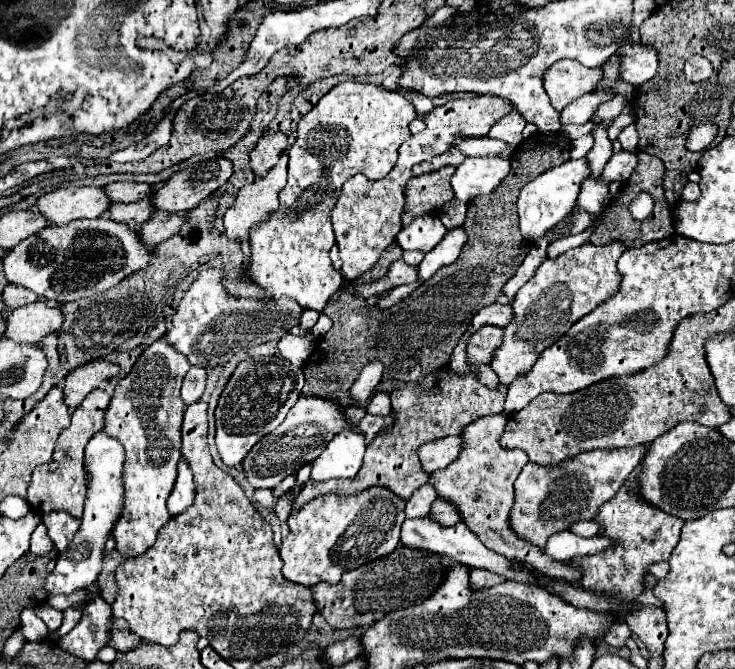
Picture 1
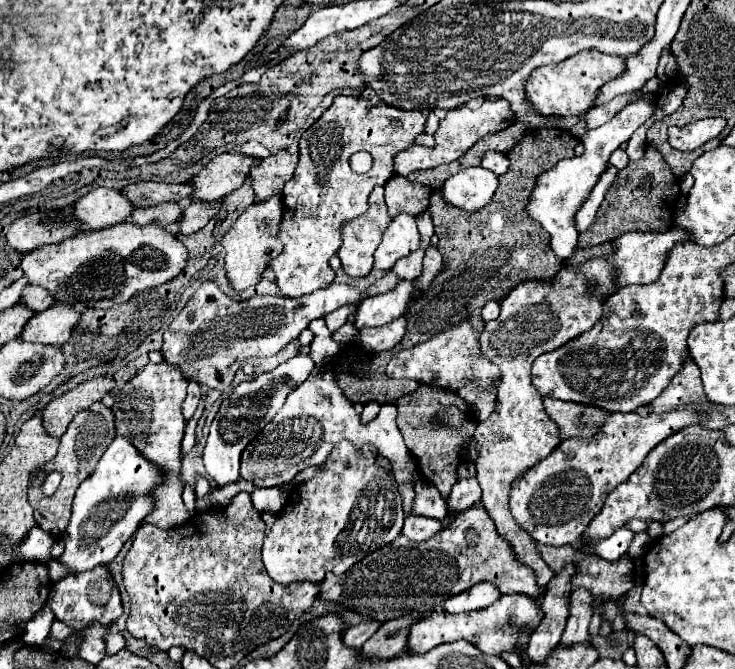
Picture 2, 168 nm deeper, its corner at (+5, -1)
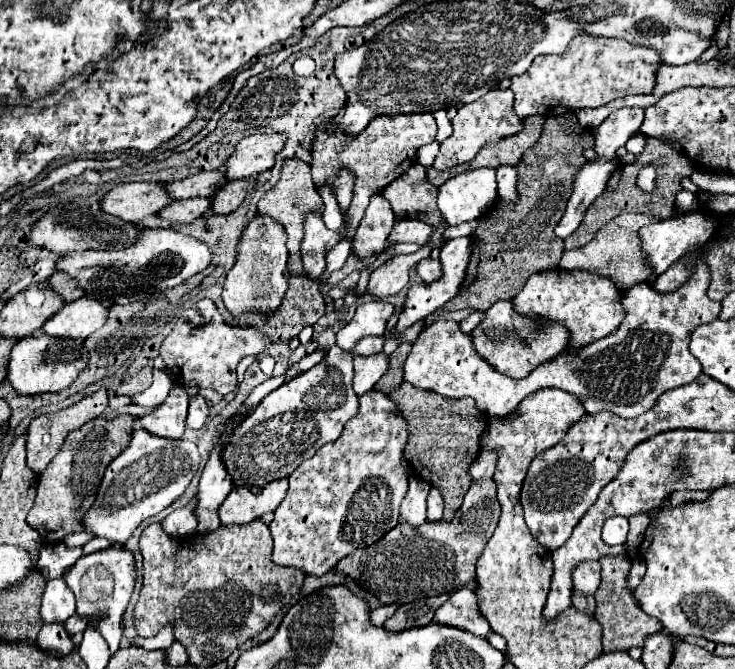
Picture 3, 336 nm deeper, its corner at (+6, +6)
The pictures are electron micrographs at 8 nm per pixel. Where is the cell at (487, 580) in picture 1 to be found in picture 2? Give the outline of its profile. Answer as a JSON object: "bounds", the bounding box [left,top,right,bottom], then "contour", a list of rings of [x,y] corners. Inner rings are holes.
{"bounds":[443,584,499,614],"contour":[[[475,584],[475,588],[461,592],[459,596],[451,596],[445,600],[443,608],[451,614],[457,612],[471,612],[491,606],[499,598],[499,590],[495,590],[495,584]]]}

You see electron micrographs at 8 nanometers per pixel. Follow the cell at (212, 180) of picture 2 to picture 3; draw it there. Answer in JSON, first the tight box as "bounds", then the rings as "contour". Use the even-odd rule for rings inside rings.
{"bounds":[226,133,288,181],"contour":[[[256,133],[242,139],[234,155],[226,163],[226,177],[230,181],[246,179],[266,169],[272,169],[276,155],[282,151],[286,139],[288,139],[286,133],[274,133],[274,135]]]}

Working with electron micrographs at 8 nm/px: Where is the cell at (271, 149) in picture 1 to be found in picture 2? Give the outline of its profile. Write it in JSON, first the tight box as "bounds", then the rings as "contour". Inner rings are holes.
{"bounds":[251,150,297,200],"contour":[[[279,150],[267,158],[261,158],[259,164],[251,170],[253,190],[259,200],[267,200],[271,194],[281,194],[283,184],[293,176],[297,166],[297,150]]]}

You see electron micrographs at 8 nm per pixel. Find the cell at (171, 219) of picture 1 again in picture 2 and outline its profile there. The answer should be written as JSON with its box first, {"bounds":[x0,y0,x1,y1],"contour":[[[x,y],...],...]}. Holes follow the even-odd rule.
{"bounds":[177,202,219,234],"contour":[[[191,202],[187,208],[183,208],[183,216],[177,220],[181,234],[193,234],[201,230],[219,210],[217,202]]]}

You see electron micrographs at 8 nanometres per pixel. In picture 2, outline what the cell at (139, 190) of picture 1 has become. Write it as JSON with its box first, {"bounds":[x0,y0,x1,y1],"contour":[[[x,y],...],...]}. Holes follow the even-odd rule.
{"bounds":[121,182,191,206],"contour":[[[135,182],[127,184],[121,192],[135,206],[155,206],[161,202],[179,202],[189,198],[191,184],[157,184],[157,182]]]}

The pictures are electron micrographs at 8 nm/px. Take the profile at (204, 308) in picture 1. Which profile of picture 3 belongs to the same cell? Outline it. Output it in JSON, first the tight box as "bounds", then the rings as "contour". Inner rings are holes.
{"bounds":[160,299,270,395],"contour":[[[202,299],[188,307],[176,321],[172,333],[160,347],[160,357],[178,381],[178,385],[196,385],[202,389],[214,389],[220,395],[228,395],[236,389],[236,367],[246,355],[258,355],[270,347],[264,333],[256,327],[230,327],[222,321],[220,311],[210,299]]]}

